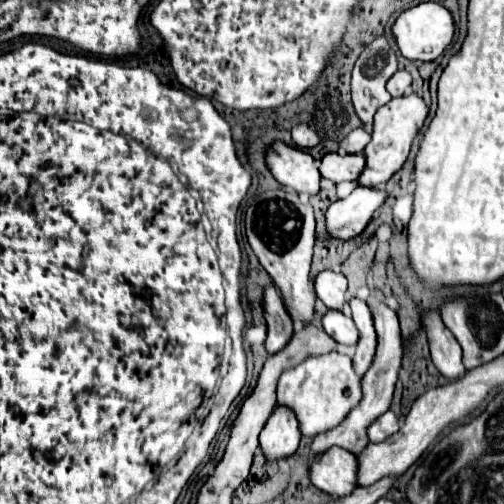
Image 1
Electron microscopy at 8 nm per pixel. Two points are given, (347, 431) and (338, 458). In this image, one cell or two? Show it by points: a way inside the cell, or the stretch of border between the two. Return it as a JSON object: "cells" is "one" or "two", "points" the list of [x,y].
{"cells":"two","points":[[311,460],[315,459],[316,456],[324,455],[327,451],[331,451],[333,447],[345,448],[346,450],[355,452],[357,455]]}

